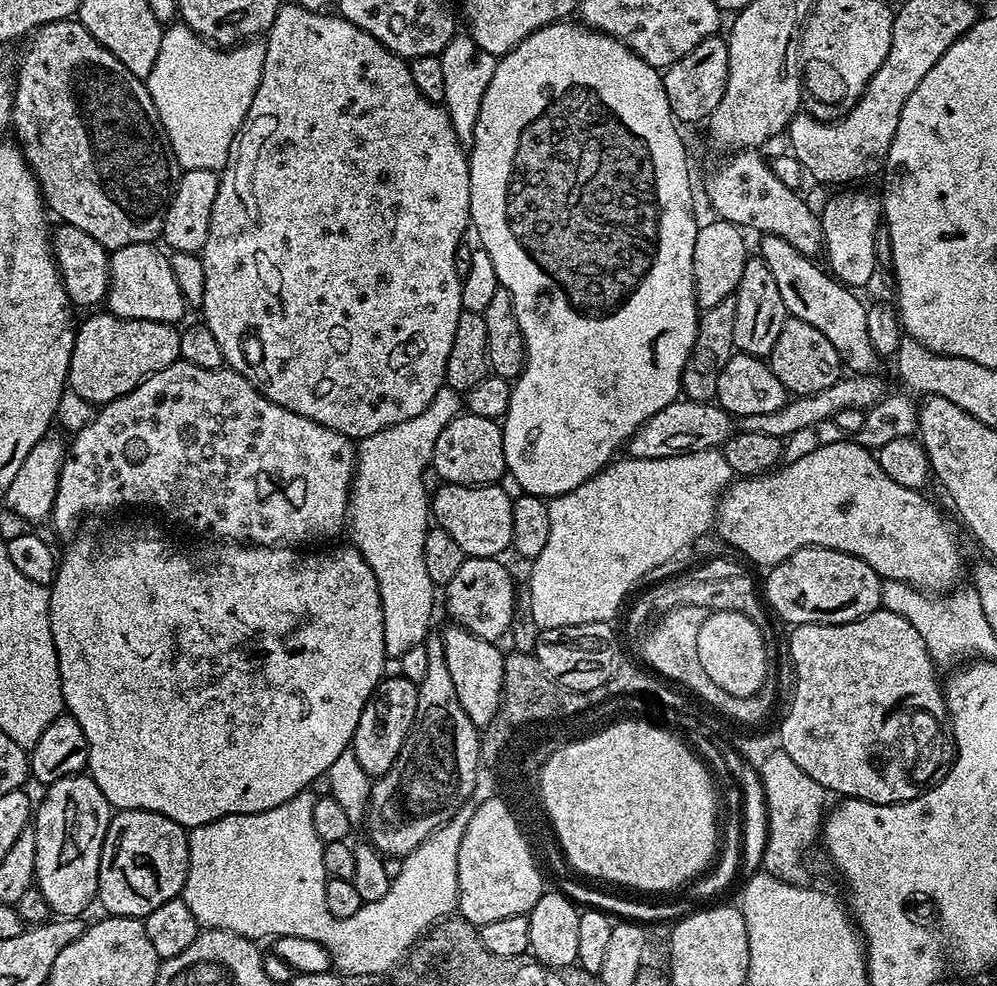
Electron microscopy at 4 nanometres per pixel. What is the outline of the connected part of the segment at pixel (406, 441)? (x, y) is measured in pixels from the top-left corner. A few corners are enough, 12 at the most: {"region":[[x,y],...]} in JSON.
{"region":[[462,412],[422,414],[359,441],[351,543],[378,578],[385,657],[427,638],[438,588],[422,546],[422,470]]}

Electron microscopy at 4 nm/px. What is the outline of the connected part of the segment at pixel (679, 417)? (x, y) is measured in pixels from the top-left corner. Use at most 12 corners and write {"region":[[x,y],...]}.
{"region":[[678,398],[628,439],[629,457],[711,452],[734,417],[716,402]]}

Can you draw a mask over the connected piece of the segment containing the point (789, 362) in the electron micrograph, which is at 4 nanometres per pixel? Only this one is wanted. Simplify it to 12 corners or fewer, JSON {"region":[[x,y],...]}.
{"region":[[794,316],[766,363],[793,397],[842,378],[833,343]]}

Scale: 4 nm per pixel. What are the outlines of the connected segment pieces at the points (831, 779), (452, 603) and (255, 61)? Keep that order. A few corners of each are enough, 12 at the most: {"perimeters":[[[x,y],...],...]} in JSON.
{"perimeters":[[[797,624],[779,747],[829,793],[913,800],[872,760],[896,700],[940,712],[918,630]],[[465,558],[443,589],[451,623],[499,641],[516,612],[496,558]],[[164,28],[146,83],[181,169],[224,171],[263,43]]]}

